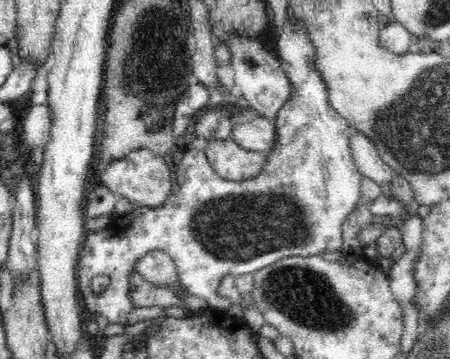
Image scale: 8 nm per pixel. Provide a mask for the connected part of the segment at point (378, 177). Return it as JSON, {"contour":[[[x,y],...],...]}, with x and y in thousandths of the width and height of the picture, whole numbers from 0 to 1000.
{"contour":[[[789,357],[778,362],[776,393],[780,401],[782,446],[793,476],[807,499],[818,496],[844,518],[869,518],[876,476],[853,457],[842,437],[836,404],[824,398],[811,373]]]}

